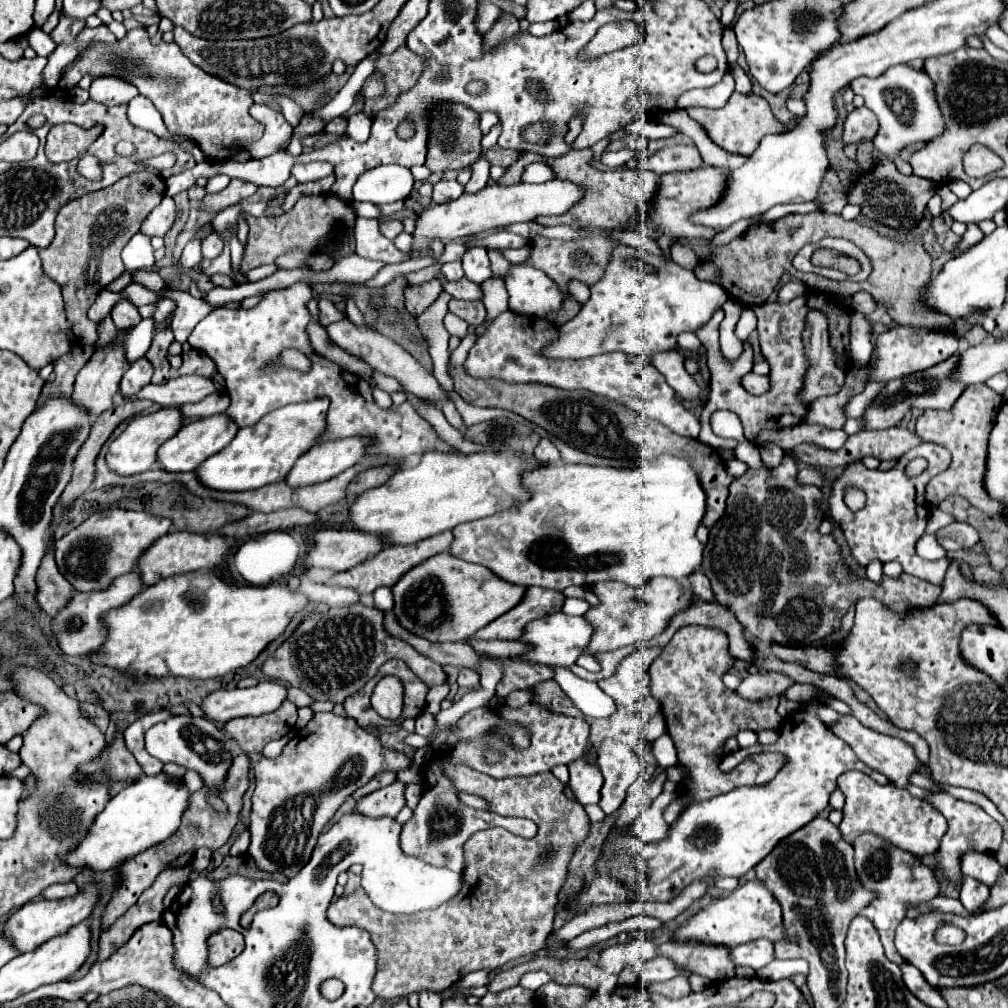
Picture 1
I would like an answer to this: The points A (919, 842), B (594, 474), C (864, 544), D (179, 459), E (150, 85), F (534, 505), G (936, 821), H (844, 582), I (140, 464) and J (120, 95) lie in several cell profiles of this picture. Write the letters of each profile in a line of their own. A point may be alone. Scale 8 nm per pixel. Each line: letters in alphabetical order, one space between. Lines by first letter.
A G
B F
C
D
E
H
I
J

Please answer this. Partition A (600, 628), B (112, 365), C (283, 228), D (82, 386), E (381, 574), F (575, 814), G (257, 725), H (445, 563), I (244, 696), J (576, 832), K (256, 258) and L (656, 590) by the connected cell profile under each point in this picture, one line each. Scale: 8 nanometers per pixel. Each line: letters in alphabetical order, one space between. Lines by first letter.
A L
B D
C K
E
F J
G
H
I

